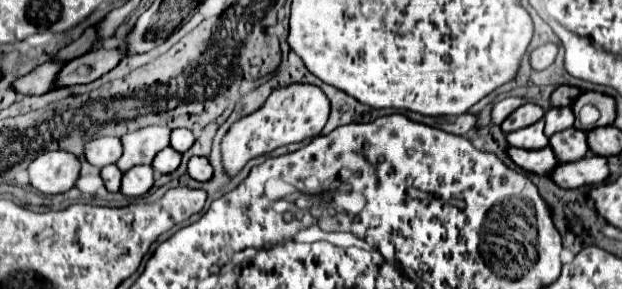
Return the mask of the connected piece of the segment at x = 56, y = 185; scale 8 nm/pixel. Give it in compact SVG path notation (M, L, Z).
M47 151L31 163L29 177L31 185L37 191L45 195L55 195L55 193L65 193L75 185L79 169L81 165L75 155L67 151Z

